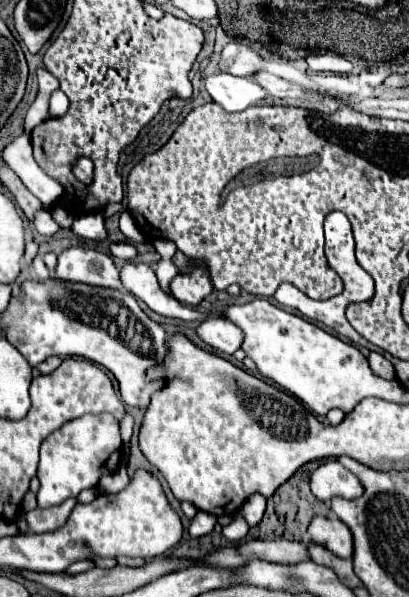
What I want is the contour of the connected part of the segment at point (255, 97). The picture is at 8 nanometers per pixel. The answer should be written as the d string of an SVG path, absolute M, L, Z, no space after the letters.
M228 73L206 77L206 91L212 101L222 105L228 113L244 111L246 107L258 105L268 97L268 93L250 77L232 77Z

